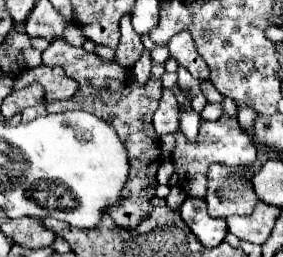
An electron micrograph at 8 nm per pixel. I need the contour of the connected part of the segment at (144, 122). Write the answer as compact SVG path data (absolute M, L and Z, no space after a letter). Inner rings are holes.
M54 40L48 50L42 52L44 64L50 66L62 66L64 72L78 82L78 90L70 100L48 104L50 112L66 112L66 110L86 110L90 114L96 114L104 122L108 122L128 152L128 180L122 190L122 198L116 206L110 206L112 220L126 228L126 226L138 226L140 220L152 212L150 198L156 194L156 172L160 168L160 138L154 132L152 126L152 114L158 108L160 94L162 94L162 82L160 80L148 80L146 86L138 86L134 72L118 66L116 62L104 62L100 56L86 52L84 48L70 46L66 40Z

